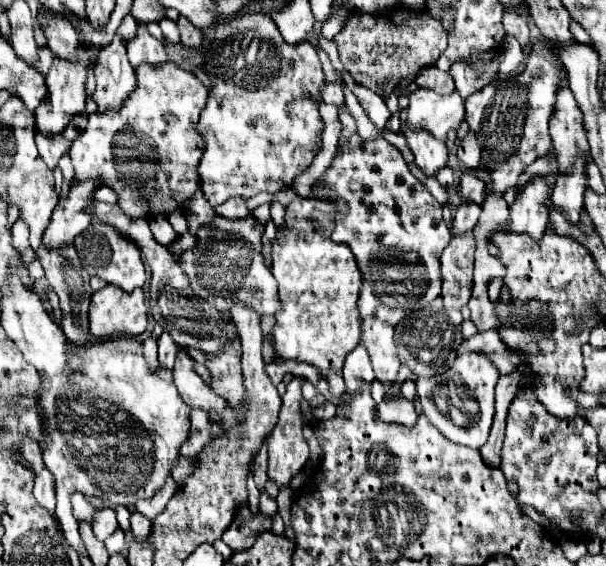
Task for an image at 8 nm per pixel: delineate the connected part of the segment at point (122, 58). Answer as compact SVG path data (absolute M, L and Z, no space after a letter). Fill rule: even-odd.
M125 16L121 30L115 34L111 44L99 48L95 60L97 90L93 92L99 110L105 108L119 110L119 106L123 106L125 98L129 98L131 90L135 90L137 86L135 68L127 60L127 44L135 36L135 28L137 28L135 20L131 16Z

